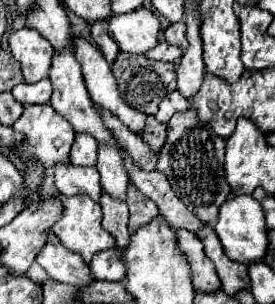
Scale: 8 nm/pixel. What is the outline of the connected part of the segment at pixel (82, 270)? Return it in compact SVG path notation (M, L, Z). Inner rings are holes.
M48 232L46 244L36 256L36 262L48 272L52 280L58 280L58 282L84 286L84 282L92 280L88 264L84 264L80 254L64 248L54 232Z

